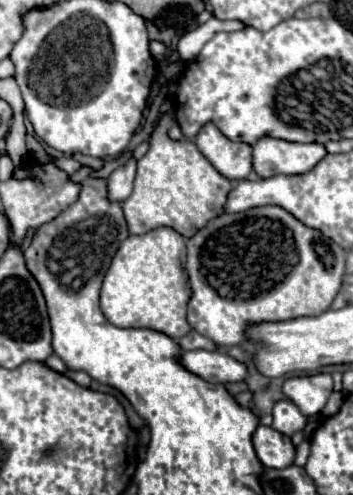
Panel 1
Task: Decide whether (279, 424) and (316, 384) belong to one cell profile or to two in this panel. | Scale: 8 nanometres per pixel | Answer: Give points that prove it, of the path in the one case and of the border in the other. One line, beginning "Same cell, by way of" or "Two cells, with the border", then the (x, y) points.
Two cells, with the border (285, 398), (291, 399), (294, 403), (296, 403), (296, 405), (298, 405), (298, 407), (302, 410), (303, 414), (320, 415)

